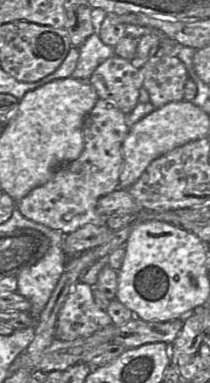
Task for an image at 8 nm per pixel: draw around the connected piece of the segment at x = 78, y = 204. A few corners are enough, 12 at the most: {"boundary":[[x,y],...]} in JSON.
{"boundary":[[99,98],[84,149],[17,201],[63,234],[104,224],[119,188],[126,115]]}

